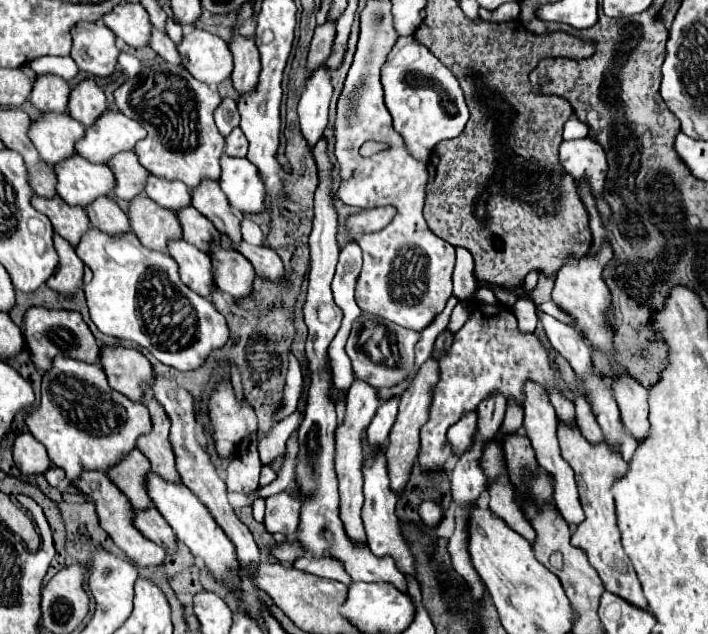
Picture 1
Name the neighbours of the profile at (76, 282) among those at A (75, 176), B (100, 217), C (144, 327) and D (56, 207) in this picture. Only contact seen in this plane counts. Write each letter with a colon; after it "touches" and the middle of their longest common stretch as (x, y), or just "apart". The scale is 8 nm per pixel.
A: apart
B: apart
C: touches (78, 257)
D: touches (65, 239)

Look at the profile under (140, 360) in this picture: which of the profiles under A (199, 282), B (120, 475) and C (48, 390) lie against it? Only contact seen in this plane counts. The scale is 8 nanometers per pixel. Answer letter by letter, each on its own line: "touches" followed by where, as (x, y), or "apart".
A: apart
B: apart
C: touches (117, 390)

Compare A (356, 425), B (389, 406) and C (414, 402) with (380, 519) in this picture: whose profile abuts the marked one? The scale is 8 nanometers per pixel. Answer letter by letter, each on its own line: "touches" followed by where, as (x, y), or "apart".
A: touches (361, 488)
B: touches (371, 442)
C: touches (387, 472)

